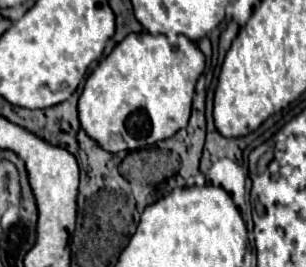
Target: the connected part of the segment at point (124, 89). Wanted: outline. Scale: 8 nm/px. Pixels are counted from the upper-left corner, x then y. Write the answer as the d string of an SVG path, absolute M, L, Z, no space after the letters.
M143 30L143 32L139 32L139 34L129 34L129 36L127 36L123 42L119 42L119 44L111 50L111 54L109 54L105 60L101 60L101 62L97 64L97 68L89 74L89 78L87 78L87 82L85 82L85 88L83 88L83 92L81 92L81 96L79 96L79 120L81 120L81 126L83 126L83 130L85 130L93 140L97 140L107 152L125 152L125 150L151 148L155 142L165 140L165 138L171 138L177 130L181 130L181 128L187 126L189 116L191 116L191 102L193 102L195 84L197 84L197 78L201 76L203 68L205 68L205 56L203 56L203 52L199 50L199 46L197 46L193 40L187 40L185 36L179 36L179 40L171 40L171 38L167 38L167 36L153 36L153 34L149 34L147 30Z

